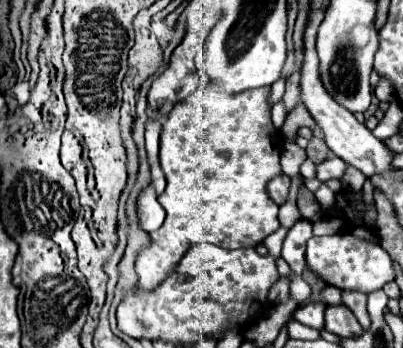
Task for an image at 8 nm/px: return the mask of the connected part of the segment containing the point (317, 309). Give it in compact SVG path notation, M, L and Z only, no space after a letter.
M306 303L294 313L294 319L300 321L302 325L308 325L320 331L324 329L324 309L326 309L324 303Z

